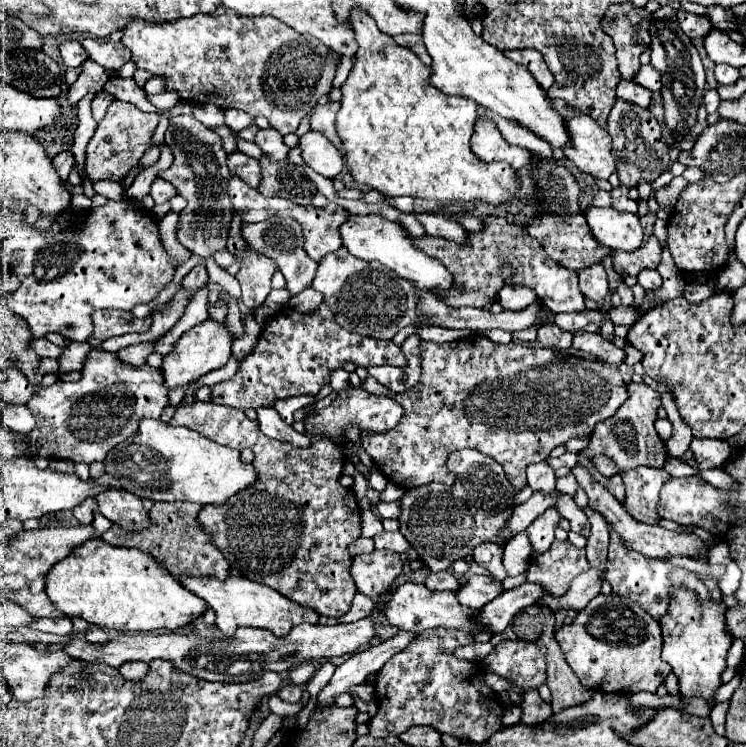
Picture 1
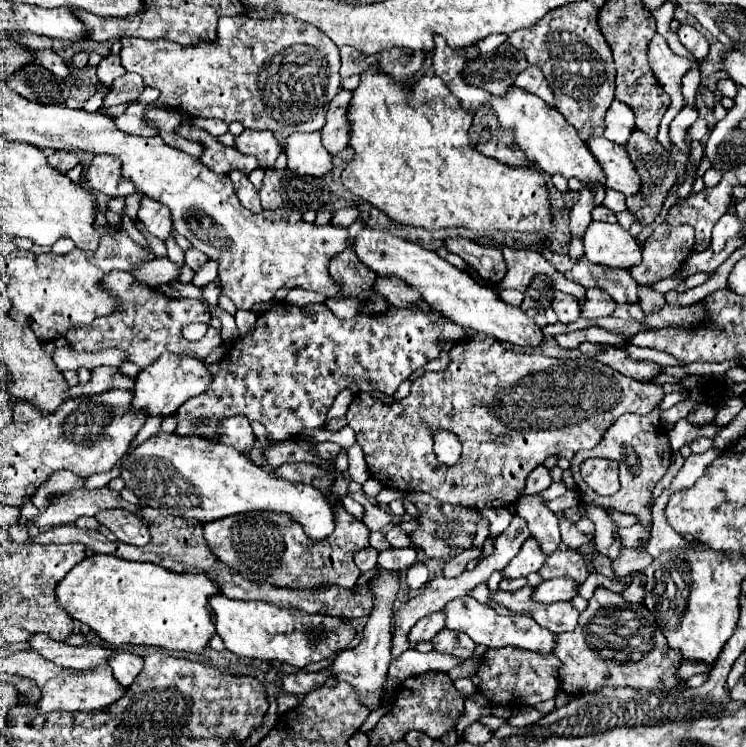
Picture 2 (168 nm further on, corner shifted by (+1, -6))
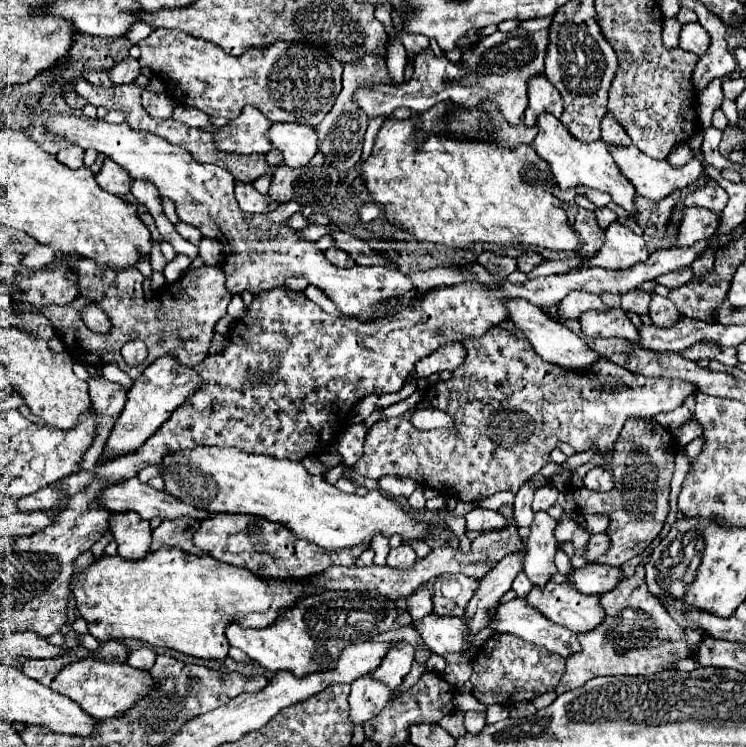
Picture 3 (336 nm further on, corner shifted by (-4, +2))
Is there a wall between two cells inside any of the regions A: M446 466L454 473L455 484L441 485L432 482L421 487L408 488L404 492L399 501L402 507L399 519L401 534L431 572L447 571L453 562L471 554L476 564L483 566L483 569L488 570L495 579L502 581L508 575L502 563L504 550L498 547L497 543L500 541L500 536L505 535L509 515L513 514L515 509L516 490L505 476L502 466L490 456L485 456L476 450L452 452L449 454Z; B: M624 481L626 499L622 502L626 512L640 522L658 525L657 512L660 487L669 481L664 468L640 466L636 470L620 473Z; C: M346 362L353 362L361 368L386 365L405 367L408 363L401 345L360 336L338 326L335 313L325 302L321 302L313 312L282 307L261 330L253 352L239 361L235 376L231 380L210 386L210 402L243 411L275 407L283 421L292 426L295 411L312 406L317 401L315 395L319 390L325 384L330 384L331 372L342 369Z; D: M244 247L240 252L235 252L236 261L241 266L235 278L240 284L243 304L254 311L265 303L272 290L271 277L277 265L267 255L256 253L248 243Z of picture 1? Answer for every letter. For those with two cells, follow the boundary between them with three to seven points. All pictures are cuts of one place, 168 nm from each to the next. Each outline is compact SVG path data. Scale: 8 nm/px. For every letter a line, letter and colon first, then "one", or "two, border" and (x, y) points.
A: two, border (496, 544), (492, 541), (484, 541), (471, 553)
B: one
C: two, border (314, 396), (304, 393), (302, 395), (282, 397), (273, 404), (274, 406)
D: one

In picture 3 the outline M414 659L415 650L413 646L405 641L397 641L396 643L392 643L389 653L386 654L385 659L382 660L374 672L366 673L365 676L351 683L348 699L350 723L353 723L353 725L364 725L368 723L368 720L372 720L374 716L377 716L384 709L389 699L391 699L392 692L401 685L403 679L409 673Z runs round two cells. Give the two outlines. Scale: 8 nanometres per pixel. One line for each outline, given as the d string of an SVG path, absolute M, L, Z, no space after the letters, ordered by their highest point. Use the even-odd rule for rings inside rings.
M405 641L392 643L392 648L389 649L385 659L372 672L372 678L386 684L391 691L394 691L409 673L414 659L415 650L411 644Z
M366 673L360 679L350 684L349 720L350 723L365 724L372 720L392 697L391 689L386 684L372 678L372 673Z

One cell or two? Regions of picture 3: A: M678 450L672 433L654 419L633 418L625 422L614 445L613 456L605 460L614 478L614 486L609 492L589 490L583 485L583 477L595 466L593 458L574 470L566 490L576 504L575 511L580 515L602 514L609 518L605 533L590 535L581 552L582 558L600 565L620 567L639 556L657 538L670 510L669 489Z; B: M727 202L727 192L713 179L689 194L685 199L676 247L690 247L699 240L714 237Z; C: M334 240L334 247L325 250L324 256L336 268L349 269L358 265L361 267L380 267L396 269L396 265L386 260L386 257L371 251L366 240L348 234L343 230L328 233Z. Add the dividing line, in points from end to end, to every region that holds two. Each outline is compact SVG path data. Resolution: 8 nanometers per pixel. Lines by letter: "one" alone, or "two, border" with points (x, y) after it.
A: two, border (603, 534), (608, 537), (610, 544), (594, 561)
B: two, border (685, 207), (700, 206), (720, 215)
C: two, border (334, 247), (344, 251), (355, 264)

